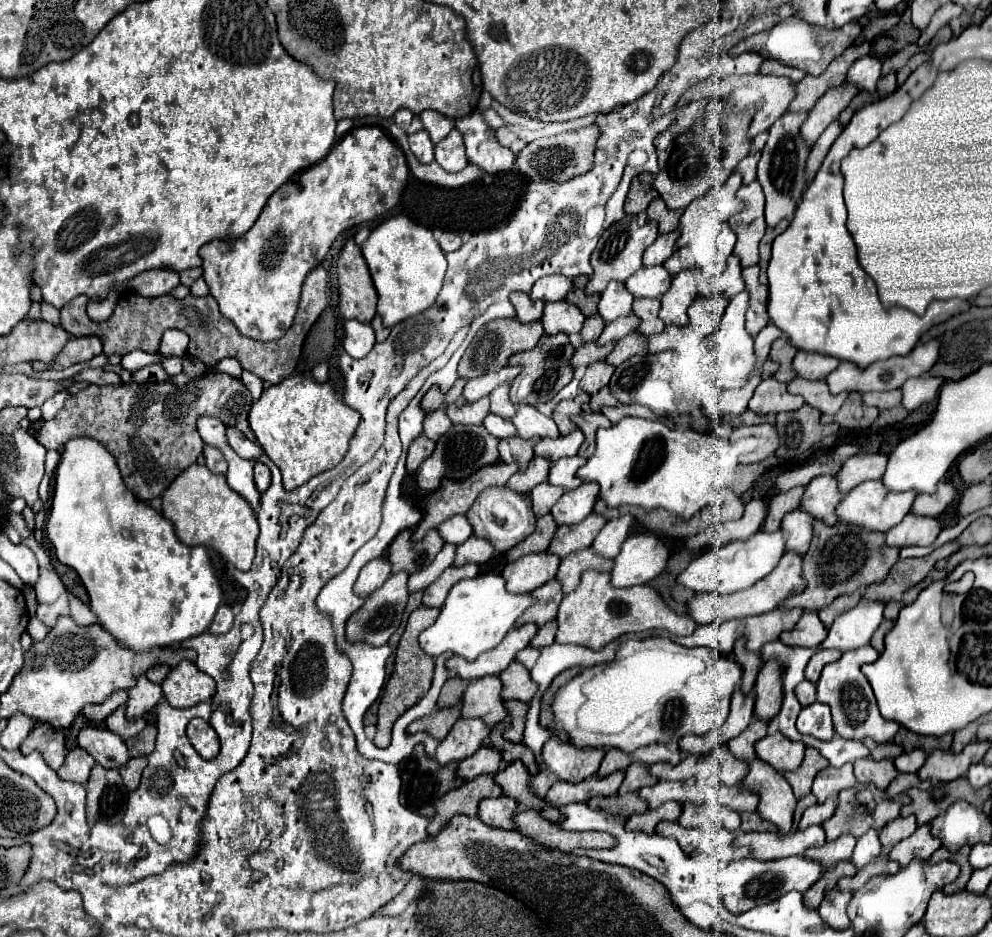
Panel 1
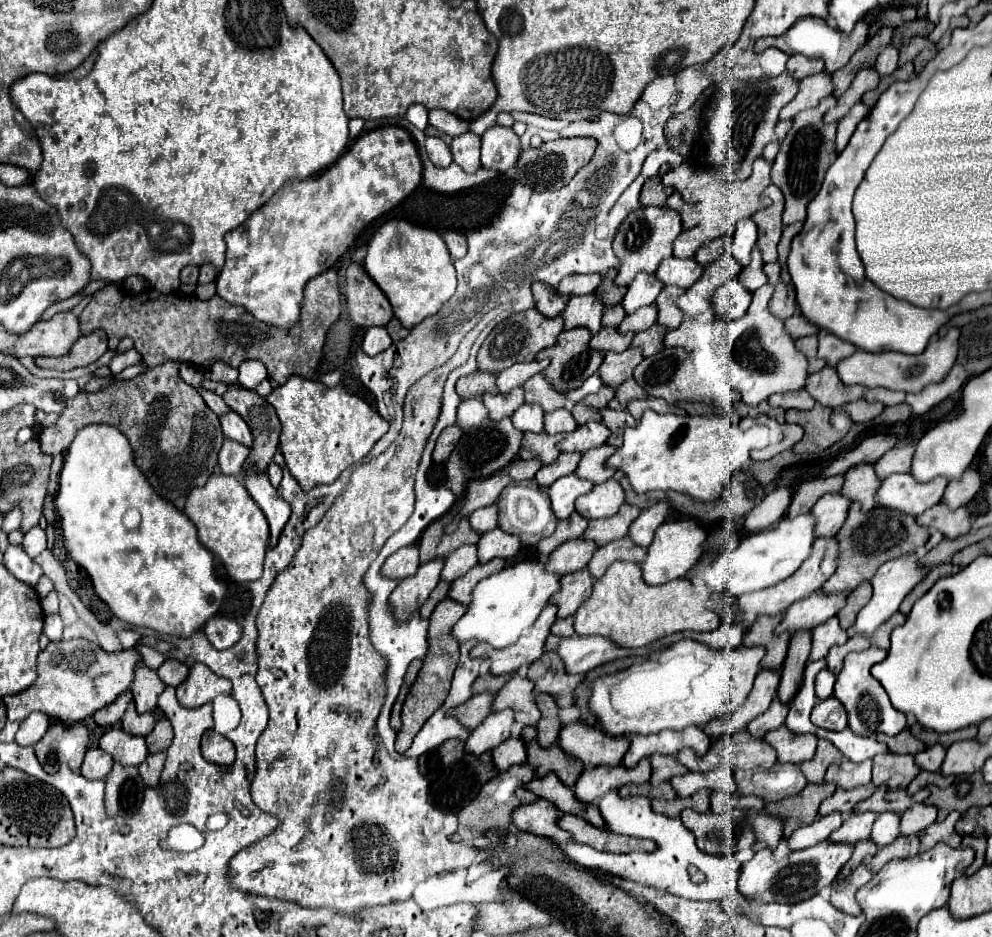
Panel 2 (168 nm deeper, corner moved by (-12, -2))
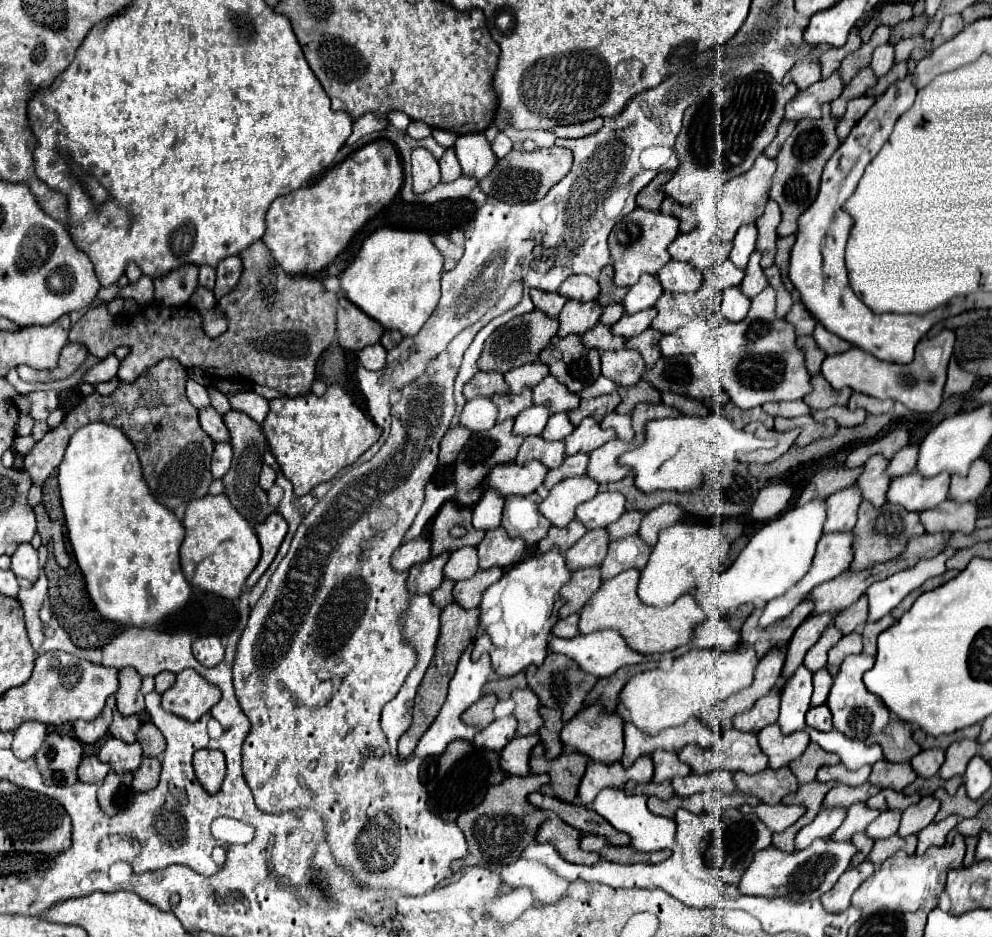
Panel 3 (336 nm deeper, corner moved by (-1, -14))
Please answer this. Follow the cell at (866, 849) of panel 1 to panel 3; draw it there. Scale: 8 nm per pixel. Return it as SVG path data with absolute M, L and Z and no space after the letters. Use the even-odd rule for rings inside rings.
M889 809L883 811L873 823L869 823L867 827L867 835L871 839L887 839L889 835L895 835L901 823L901 811L899 809Z

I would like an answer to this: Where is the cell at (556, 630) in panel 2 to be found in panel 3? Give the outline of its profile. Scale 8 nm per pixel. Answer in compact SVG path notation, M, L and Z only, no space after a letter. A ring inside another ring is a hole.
M573 613L569 617L563 617L557 621L557 625L553 627L553 635L557 637L565 637L565 639L571 639L575 635L579 635L579 613Z

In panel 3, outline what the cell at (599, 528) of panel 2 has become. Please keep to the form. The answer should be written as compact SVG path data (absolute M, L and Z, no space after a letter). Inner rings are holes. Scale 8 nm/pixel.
M627 511L627 513L623 513L619 521L615 521L613 525L607 527L607 531L611 535L611 541L627 537L627 535L637 535L639 525L643 521L643 515L645 515L645 511Z

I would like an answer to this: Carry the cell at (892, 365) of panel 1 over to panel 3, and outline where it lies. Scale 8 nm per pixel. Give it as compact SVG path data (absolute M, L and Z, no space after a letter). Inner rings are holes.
M943 329L937 337L933 337L933 345L941 345L941 349L943 349L941 369L937 369L937 371L927 371L921 355L917 355L911 363L901 365L901 363L893 363L893 361L879 361L871 353L861 351L859 347L851 347L845 353L827 355L821 365L821 375L833 385L833 389L851 387L853 391L859 391L859 393L865 393L865 395L871 395L877 399L901 401L907 409L917 411L917 413L933 413L935 409L939 409L939 405L943 401L947 363L949 363L951 351L953 351L953 343L955 343L955 335L949 329Z

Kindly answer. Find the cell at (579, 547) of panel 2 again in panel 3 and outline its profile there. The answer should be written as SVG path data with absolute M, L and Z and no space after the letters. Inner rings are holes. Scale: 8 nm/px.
M605 527L587 531L581 541L577 541L571 549L565 551L569 569L577 571L581 567L601 565L607 555L607 549L609 549L609 533Z

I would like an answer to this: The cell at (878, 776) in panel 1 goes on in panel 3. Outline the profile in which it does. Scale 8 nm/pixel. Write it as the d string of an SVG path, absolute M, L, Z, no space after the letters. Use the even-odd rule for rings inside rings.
M877 761L873 765L873 771L869 775L869 781L881 783L881 787L893 787L895 791L905 789L913 779L917 777L917 773L913 771L911 763L891 763L891 761Z

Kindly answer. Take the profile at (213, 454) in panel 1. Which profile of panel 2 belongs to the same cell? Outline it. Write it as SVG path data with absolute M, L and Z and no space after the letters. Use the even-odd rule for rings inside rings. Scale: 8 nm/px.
M224 439L224 445L222 445L220 455L218 455L218 465L220 465L224 475L240 477L244 471L244 463L246 463L248 455L250 455L248 447L236 443L234 439Z

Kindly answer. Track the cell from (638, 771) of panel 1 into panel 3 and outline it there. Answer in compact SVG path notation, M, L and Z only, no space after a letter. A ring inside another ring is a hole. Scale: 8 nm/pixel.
M655 751L651 757L655 763L655 775L653 775L655 783L671 781L677 775L689 775L691 773L687 763L683 763L679 759L677 751Z

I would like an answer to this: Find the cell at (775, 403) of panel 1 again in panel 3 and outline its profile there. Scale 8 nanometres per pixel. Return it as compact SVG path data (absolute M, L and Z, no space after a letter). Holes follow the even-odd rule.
M803 399L765 403L763 409L773 417L799 417L799 415L807 415L811 411L811 407Z

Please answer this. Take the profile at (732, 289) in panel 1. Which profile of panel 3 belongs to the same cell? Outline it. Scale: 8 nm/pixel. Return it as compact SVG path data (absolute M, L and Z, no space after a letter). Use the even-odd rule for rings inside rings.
M753 251L751 259L749 259L749 265L745 269L745 279L741 281L741 291L747 295L747 297L755 297L759 295L769 283L767 283L767 277L759 265L761 261L761 253L759 251Z

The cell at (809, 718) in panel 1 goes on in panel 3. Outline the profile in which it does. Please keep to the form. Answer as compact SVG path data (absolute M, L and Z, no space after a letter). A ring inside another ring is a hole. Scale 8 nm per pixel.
M819 705L819 707L811 707L807 711L807 723L809 727L815 727L819 731L831 731L831 711L827 705Z

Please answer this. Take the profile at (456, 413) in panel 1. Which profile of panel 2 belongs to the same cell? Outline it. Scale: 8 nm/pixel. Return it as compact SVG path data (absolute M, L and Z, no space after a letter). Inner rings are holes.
M520 387L512 389L508 395L490 395L488 393L488 395L482 395L480 399L482 399L484 407L488 409L488 419L492 419L492 421L510 417L524 403Z

